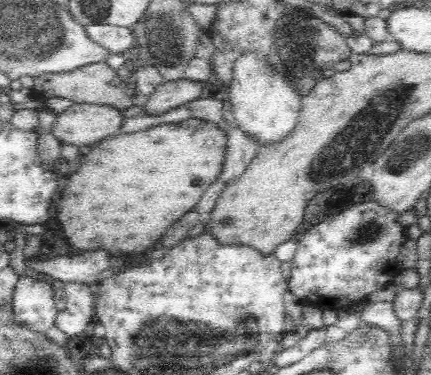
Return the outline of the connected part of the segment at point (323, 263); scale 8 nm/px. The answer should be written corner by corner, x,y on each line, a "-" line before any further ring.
375,201
358,202
345,211
326,217
322,223
310,226
306,233
296,241
298,249
291,262
291,281
288,283
292,291
303,303
320,309
349,310
352,305
362,303
366,297
378,289
386,288
398,277
402,267
398,264
398,251
402,243
408,239
406,227
395,222
394,214
386,212

